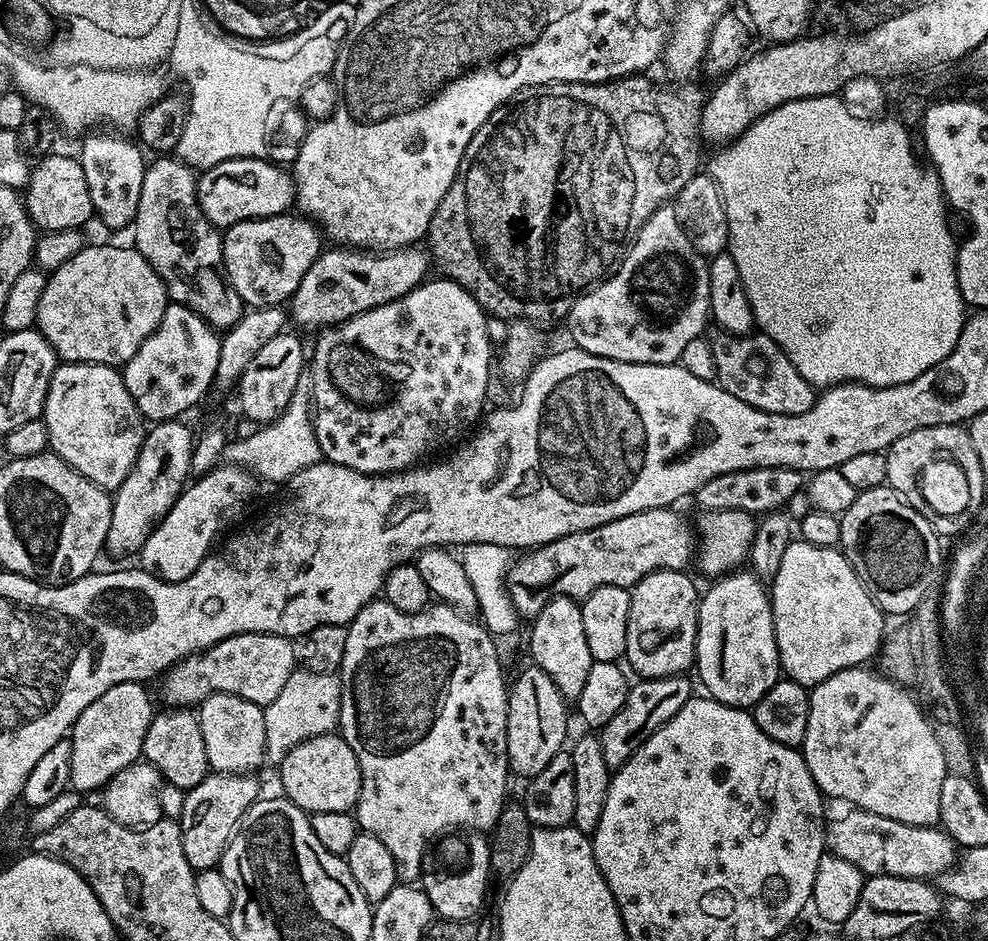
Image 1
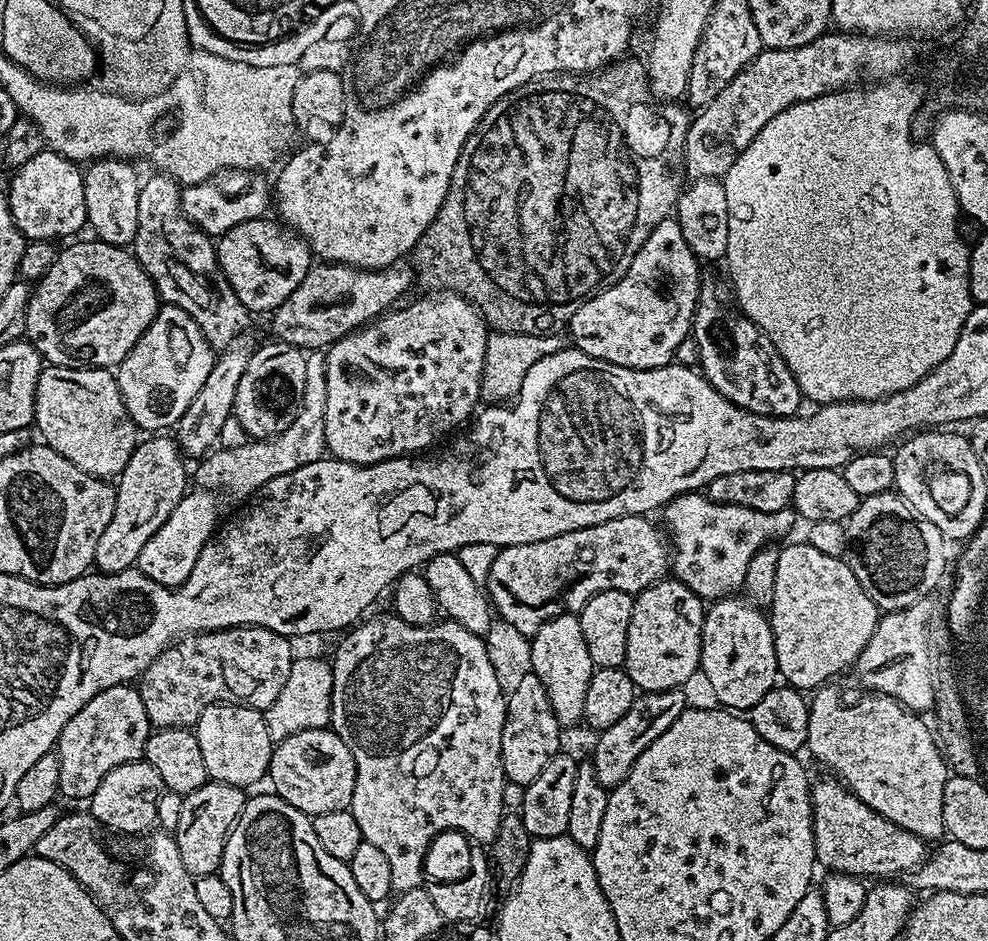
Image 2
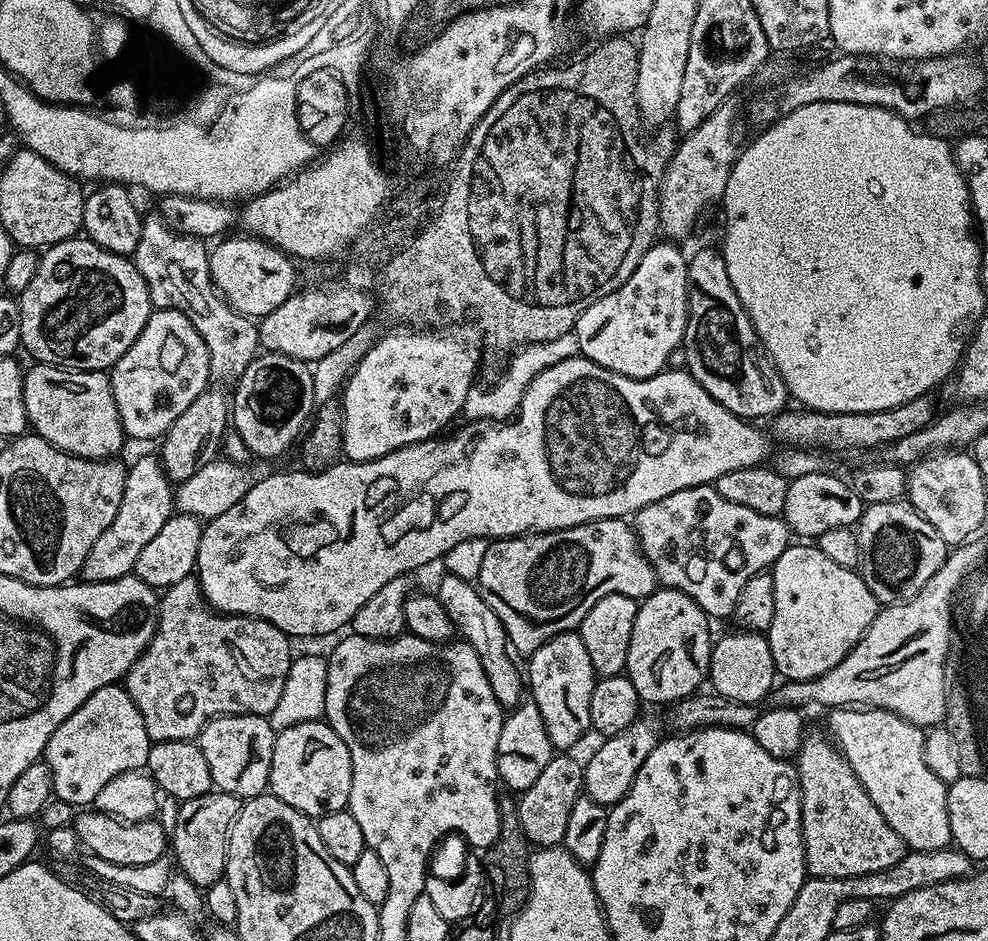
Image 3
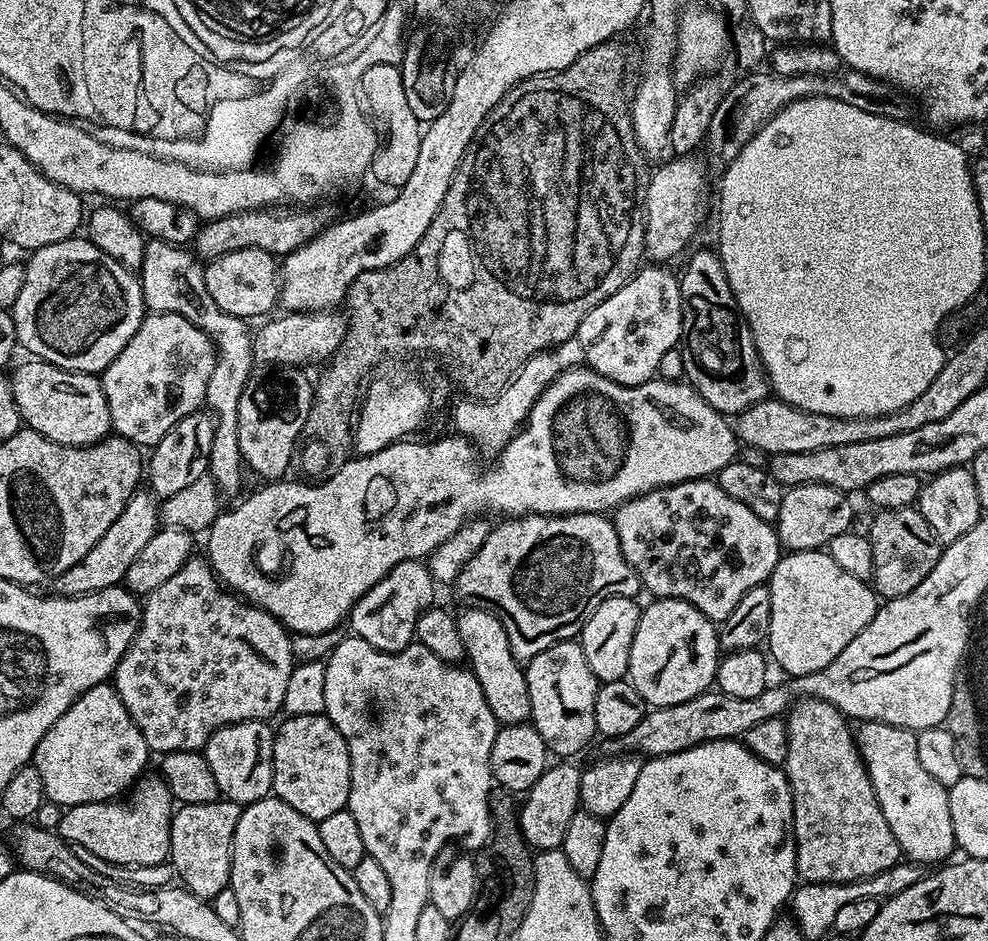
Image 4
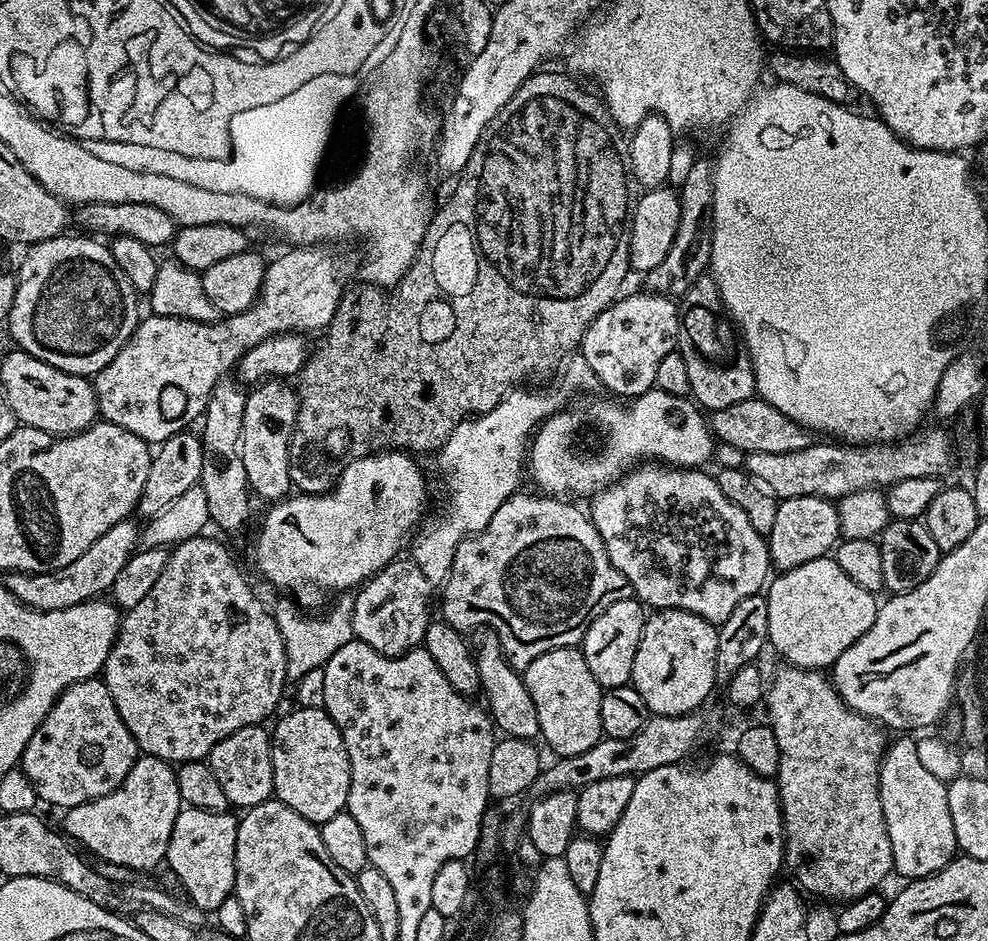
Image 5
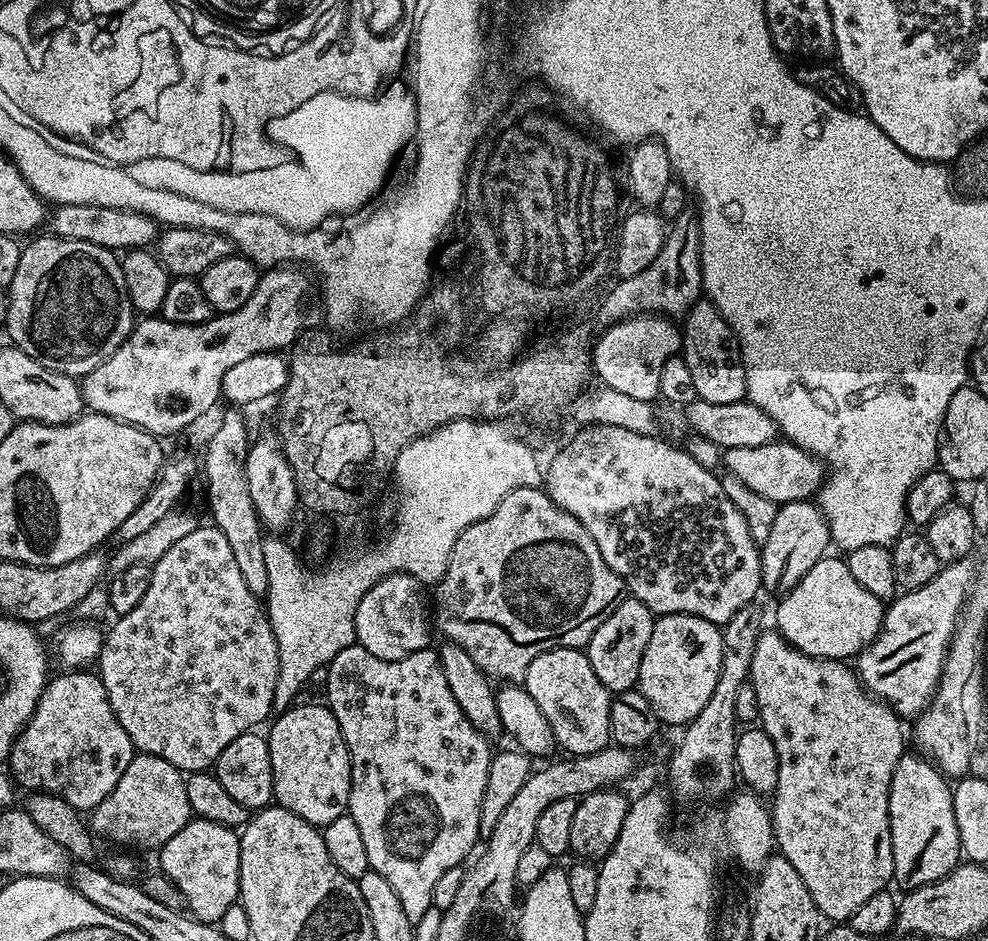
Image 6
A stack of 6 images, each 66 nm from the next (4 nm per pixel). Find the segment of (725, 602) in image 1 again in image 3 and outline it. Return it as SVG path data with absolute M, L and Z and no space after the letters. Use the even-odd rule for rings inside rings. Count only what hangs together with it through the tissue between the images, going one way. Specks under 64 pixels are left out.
M735 630L712 645L712 657L708 667L708 680L713 684L715 695L734 702L759 705L760 699L771 693L778 680L774 658L770 654L767 635L747 630Z

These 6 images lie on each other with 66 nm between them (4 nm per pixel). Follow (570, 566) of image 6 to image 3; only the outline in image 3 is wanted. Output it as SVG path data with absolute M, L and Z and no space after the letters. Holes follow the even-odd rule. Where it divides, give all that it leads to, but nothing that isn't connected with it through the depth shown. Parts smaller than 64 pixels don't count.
M617 518L615 520L595 520L594 522L586 522L562 530L554 530L553 532L530 532L527 536L505 536L502 540L492 540L488 544L486 558L482 558L482 570L480 571L478 587L482 598L486 602L490 602L490 610L494 610L494 614L498 614L498 618L502 618L509 645L515 651L517 648L518 651L524 652L523 654L531 654L534 650L538 650L538 646L542 646L558 634L577 631L582 618L586 618L586 614L590 614L590 606L594 606L594 602L598 602L598 598L606 598L606 594L626 594L626 598L634 598L639 602L645 600L651 592L656 591L658 581L655 570L644 556L640 543L636 541L635 527L627 519Z

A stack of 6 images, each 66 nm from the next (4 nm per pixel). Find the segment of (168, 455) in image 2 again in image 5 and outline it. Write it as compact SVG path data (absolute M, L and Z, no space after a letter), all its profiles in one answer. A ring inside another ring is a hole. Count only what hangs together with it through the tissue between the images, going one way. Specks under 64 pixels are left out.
M129 518L110 526L110 530L106 534L102 534L102 538L98 538L98 542L94 542L94 546L90 546L90 550L78 554L78 558L74 558L74 562L70 562L70 566L62 566L53 572L9 572L3 577L5 579L2 580L3 587L9 588L20 604L39 612L66 610L70 606L78 606L87 600L103 597L111 589L114 578L118 578L122 566L126 566L126 562L132 557L133 552L137 551L141 529L138 524L136 528L134 521L135 519Z

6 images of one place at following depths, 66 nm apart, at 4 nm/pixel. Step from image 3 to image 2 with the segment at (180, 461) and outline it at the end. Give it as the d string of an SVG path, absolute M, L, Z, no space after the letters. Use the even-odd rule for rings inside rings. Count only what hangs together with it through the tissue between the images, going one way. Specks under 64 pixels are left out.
M251 331L242 333L213 359L210 374L206 382L202 382L202 390L194 394L194 402L190 402L186 414L182 414L179 424L175 425L174 439L185 457L203 458L221 443L220 431L227 426L228 420L230 424L233 419L232 407L234 394L238 394L238 382L242 382L246 362L250 362L258 347L258 340L252 335Z

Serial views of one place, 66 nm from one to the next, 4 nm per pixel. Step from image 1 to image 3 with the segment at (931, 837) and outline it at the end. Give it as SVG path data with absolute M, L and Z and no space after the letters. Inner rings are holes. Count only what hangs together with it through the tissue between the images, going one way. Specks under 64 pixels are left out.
M805 735L794 757L800 780L804 867L808 876L846 878L886 870L904 856L903 838L882 818L882 810L870 802L858 774L827 735Z

